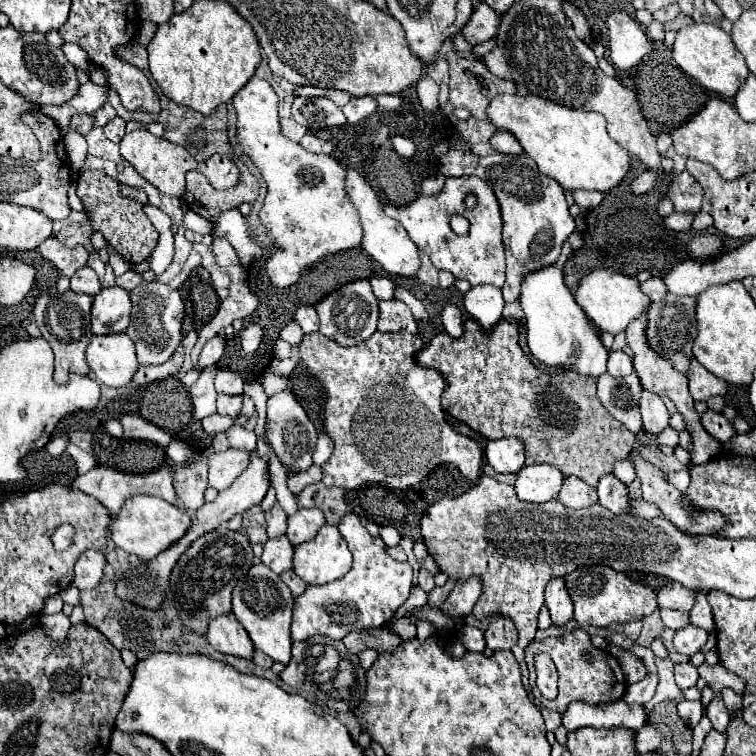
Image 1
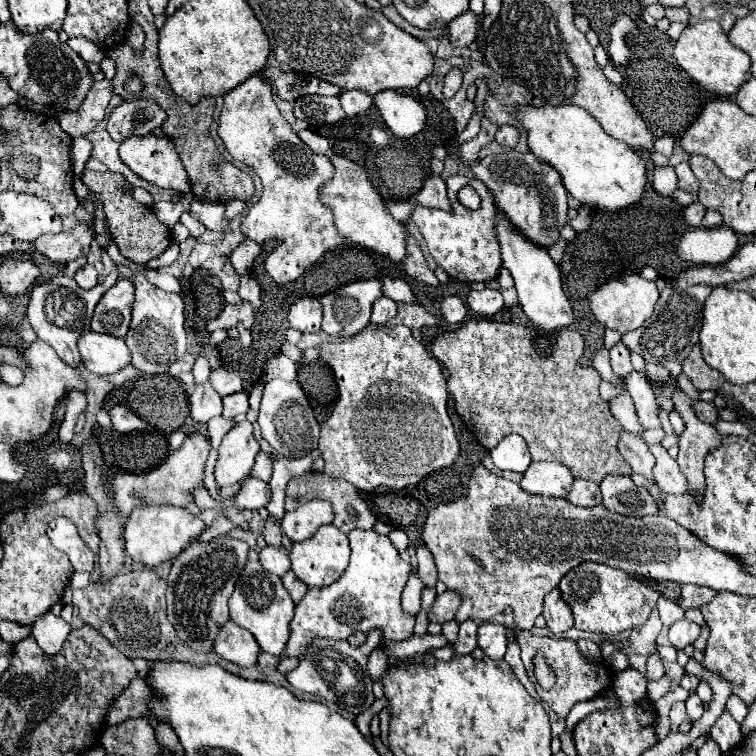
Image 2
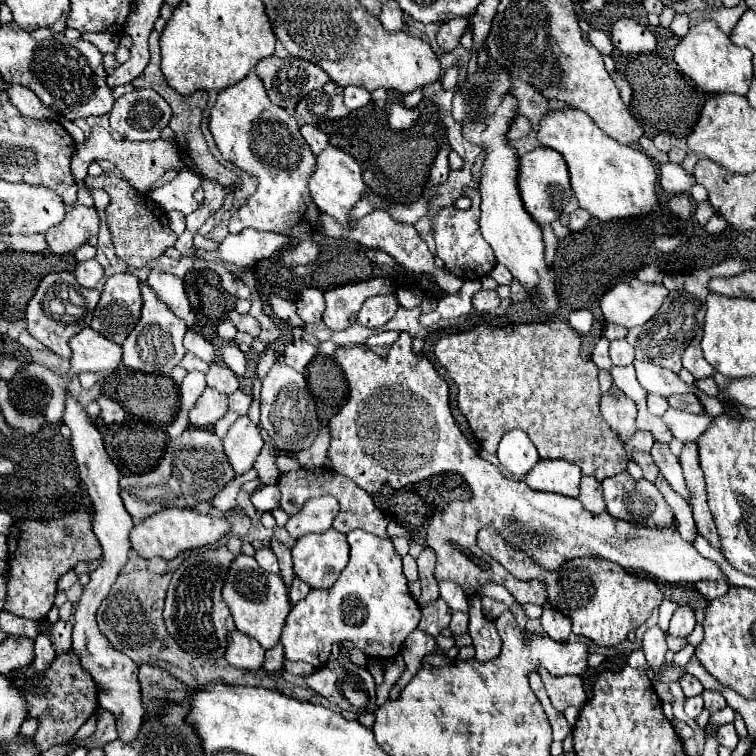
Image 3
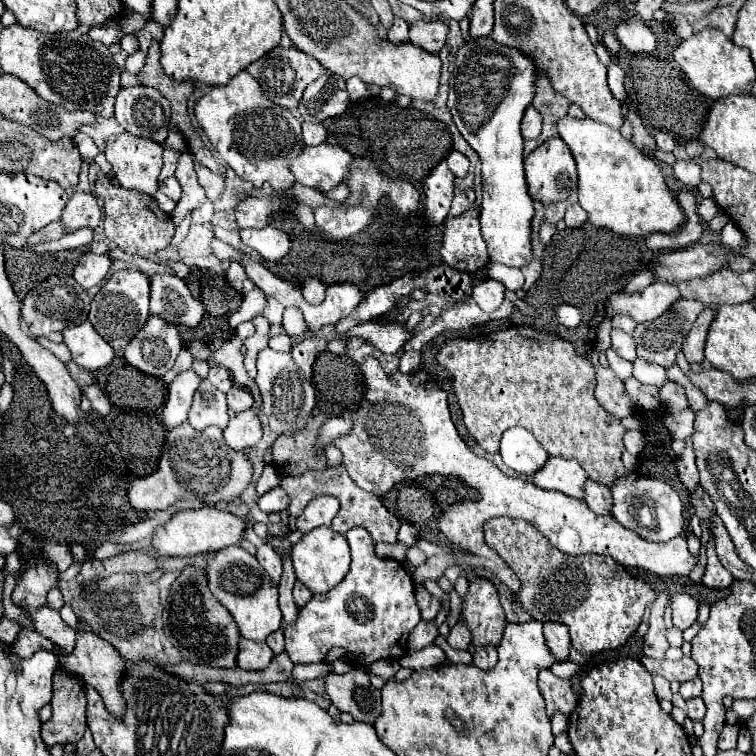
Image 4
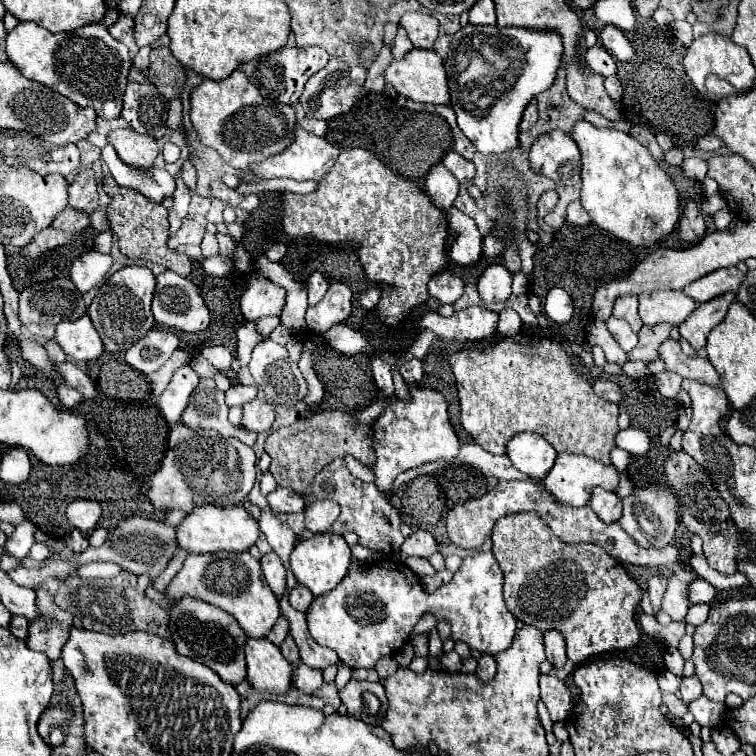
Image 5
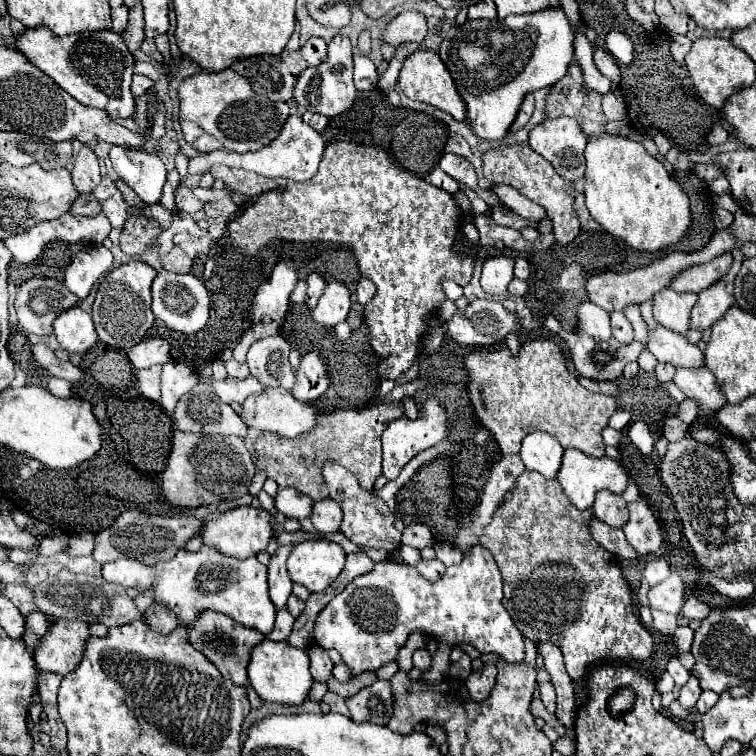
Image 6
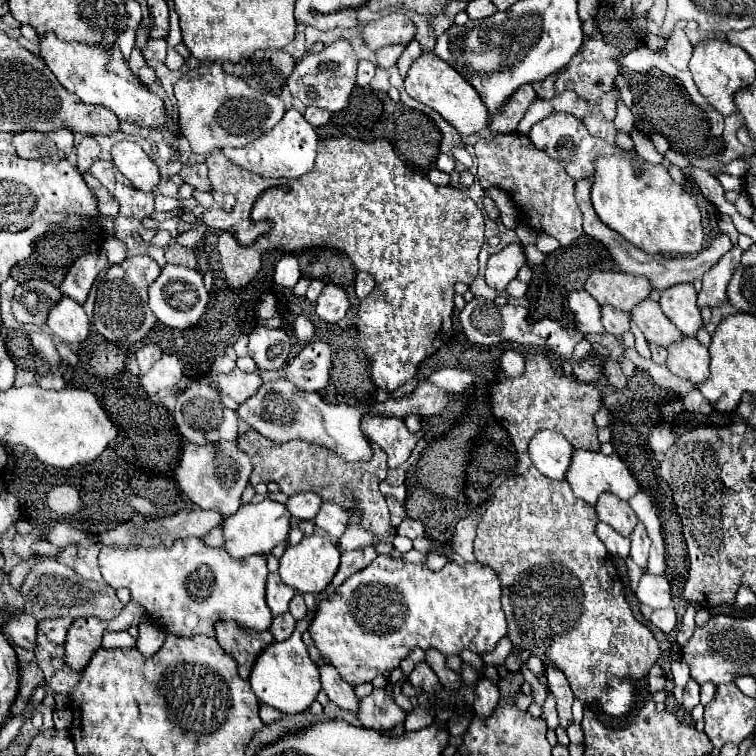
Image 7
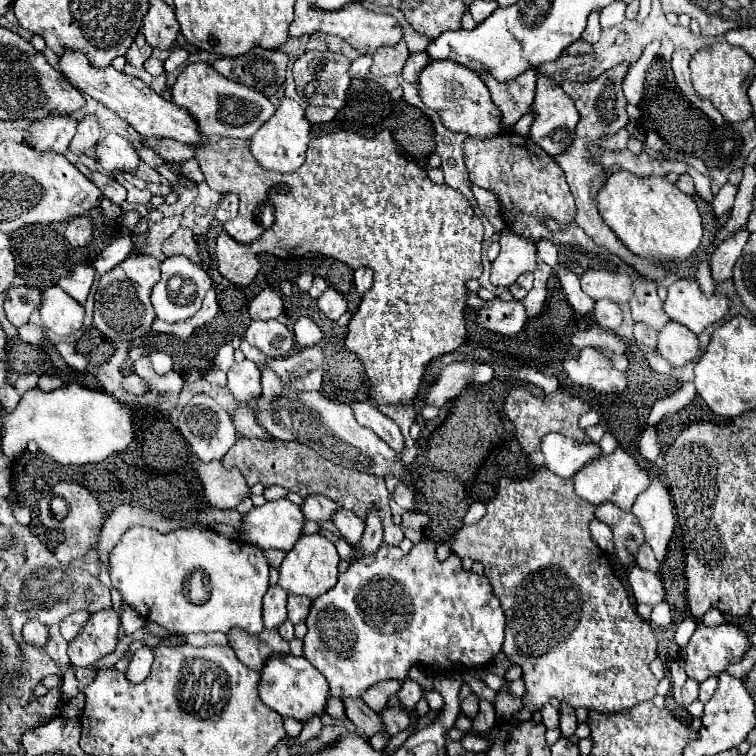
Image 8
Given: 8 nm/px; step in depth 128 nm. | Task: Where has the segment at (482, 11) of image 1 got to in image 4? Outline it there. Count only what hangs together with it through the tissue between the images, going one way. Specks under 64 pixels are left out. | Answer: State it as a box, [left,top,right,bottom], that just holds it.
[410,20,448,54]

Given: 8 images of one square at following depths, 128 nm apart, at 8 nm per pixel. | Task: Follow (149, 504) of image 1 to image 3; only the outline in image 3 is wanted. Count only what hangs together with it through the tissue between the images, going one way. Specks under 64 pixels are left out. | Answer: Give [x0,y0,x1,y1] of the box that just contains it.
[130,508,228,560]

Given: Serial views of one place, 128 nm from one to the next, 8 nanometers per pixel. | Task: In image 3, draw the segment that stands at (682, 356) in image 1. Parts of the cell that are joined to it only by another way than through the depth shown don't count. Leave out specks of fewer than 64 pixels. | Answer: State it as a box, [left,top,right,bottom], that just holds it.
[628,258,742,372]

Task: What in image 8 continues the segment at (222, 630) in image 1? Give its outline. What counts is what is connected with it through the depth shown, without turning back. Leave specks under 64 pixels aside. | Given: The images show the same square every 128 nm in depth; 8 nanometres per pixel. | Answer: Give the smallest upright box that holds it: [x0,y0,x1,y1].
[258,654,328,722]

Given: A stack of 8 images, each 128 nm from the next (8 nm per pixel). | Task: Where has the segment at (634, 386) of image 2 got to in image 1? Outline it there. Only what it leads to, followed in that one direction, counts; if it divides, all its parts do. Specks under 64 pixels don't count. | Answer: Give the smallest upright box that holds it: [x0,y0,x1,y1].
[640,390,670,436]

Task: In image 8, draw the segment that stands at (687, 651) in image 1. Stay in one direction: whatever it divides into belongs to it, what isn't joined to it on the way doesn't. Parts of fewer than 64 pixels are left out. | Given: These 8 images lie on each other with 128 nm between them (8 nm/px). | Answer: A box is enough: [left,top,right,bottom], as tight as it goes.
[628,566,666,606]

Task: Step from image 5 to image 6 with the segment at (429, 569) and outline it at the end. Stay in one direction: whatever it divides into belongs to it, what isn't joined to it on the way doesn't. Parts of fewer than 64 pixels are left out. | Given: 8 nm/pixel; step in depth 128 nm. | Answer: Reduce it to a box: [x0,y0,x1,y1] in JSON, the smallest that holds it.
[400,546,422,566]

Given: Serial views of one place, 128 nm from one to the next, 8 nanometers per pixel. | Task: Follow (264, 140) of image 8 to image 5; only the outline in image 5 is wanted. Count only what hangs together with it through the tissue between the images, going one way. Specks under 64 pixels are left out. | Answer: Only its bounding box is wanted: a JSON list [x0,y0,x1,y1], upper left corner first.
[181,128,340,191]

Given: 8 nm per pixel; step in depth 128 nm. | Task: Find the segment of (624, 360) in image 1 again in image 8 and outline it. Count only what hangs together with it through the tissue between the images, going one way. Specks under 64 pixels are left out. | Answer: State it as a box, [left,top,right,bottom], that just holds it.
[594,300,622,330]

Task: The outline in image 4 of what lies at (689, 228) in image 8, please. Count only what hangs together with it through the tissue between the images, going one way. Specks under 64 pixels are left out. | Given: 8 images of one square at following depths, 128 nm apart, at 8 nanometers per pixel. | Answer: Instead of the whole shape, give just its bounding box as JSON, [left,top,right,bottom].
[556,116,686,236]

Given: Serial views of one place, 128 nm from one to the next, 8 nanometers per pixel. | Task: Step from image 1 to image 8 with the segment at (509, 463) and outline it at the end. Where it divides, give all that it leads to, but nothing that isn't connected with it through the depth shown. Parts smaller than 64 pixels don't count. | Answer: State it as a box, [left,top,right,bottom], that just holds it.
[540,432,602,478]

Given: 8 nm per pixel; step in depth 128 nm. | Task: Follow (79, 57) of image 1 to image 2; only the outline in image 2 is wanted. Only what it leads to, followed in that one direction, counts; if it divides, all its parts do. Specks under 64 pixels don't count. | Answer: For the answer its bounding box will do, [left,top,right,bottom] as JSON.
[68,38,106,62]

